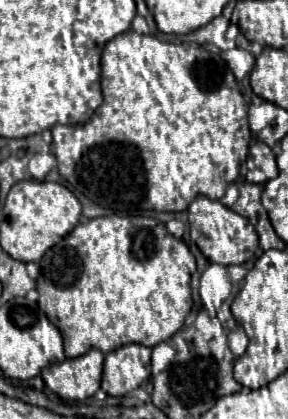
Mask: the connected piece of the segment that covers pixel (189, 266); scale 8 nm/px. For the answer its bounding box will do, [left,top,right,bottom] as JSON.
[36,214,197,358]

